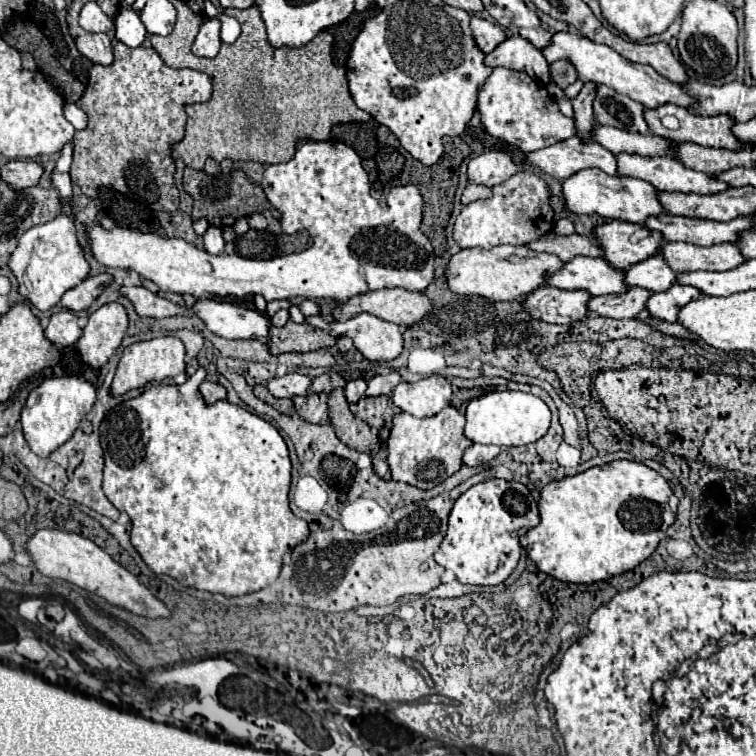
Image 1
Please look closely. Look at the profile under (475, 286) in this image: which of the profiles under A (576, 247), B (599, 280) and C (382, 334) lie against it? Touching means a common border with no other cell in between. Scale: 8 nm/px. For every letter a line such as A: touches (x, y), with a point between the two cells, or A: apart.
A: touches (544, 252)
B: touches (551, 271)
C: apart

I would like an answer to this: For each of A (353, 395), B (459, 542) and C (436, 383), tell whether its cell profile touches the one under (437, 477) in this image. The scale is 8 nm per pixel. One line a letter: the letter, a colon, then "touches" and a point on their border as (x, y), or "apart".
A: apart
B: apart
C: touches (426, 416)

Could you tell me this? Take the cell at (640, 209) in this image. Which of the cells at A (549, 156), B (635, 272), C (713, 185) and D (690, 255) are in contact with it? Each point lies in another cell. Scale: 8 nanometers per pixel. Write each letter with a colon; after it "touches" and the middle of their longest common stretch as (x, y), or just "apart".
A: touches (590, 167)
B: apart
C: touches (639, 178)
D: apart

